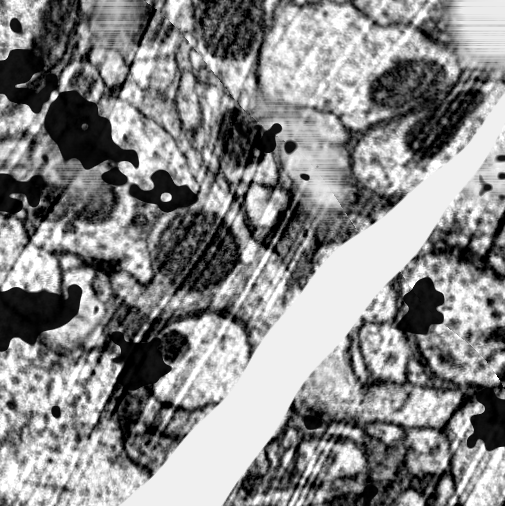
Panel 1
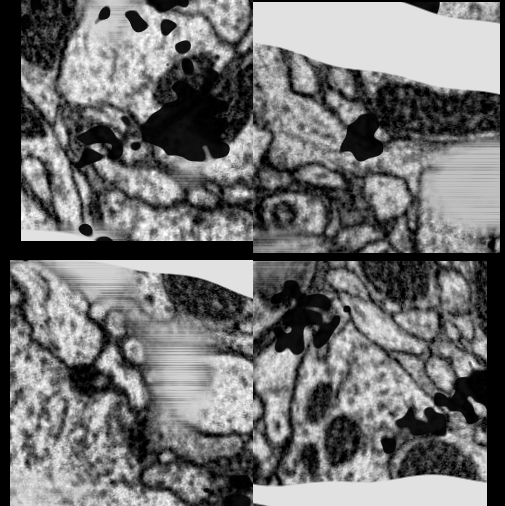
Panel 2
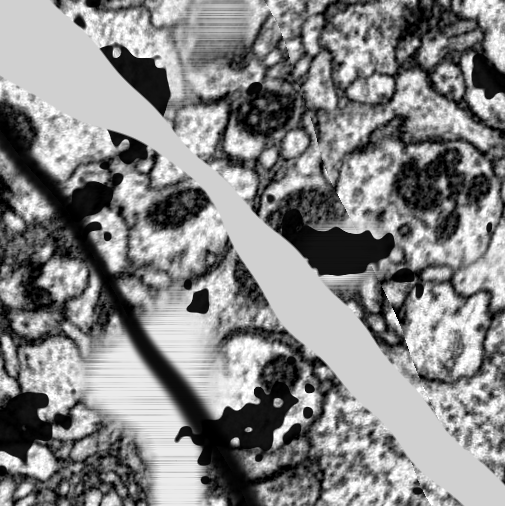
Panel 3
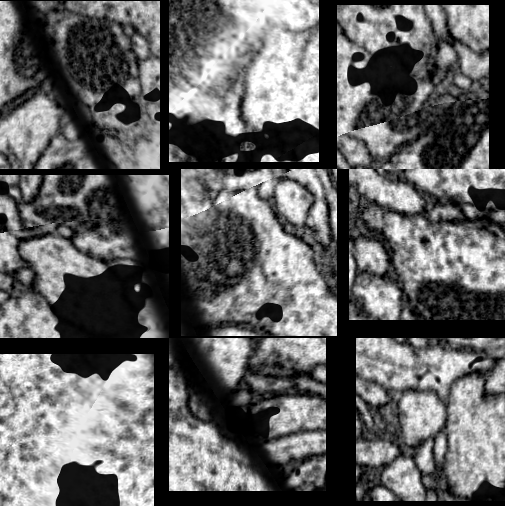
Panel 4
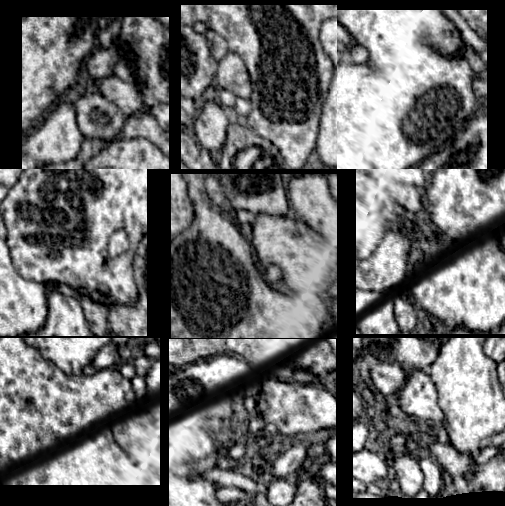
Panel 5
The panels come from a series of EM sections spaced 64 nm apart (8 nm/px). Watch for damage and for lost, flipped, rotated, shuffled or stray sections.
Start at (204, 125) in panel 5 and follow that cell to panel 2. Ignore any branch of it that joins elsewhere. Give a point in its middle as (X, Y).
(439, 371)

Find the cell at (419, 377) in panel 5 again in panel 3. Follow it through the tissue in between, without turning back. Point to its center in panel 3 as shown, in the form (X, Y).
(83, 421)

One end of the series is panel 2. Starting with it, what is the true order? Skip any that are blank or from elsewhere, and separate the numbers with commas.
2, 4, 1, 5, 3

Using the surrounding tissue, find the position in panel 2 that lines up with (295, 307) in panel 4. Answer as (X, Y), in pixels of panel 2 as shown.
(270, 95)

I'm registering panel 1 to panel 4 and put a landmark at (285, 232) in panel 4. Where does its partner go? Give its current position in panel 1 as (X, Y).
(256, 236)

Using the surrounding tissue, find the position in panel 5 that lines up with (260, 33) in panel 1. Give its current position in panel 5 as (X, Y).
(317, 103)

